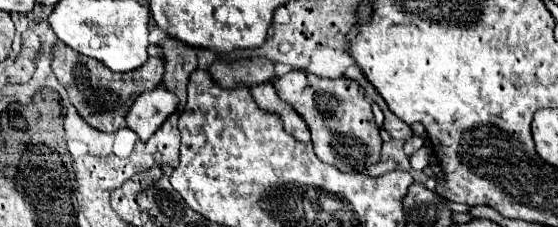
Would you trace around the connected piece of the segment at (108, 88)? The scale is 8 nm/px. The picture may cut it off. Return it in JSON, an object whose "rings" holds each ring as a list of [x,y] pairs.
{"rings":[[[62,43],[54,45],[52,55],[52,71],[56,73],[56,79],[66,87],[72,105],[90,127],[102,133],[116,133],[118,129],[124,129],[126,113],[134,99],[146,89],[158,87],[164,79],[164,63],[160,59],[148,59],[148,65],[142,65],[130,73],[114,73],[102,61],[78,55]]]}

